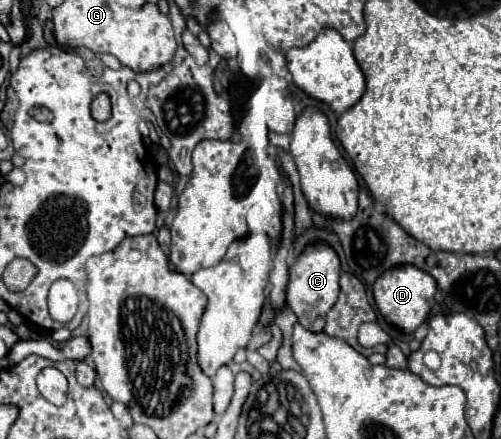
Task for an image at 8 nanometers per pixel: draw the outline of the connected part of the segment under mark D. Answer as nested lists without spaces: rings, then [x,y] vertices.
[[[415,265],[393,267],[385,273],[381,273],[381,277],[377,277],[377,281],[373,283],[373,299],[375,299],[381,315],[389,323],[403,329],[405,333],[413,333],[421,323],[427,321],[429,311],[435,303],[435,299],[433,299],[435,291],[437,291],[437,281]]]

